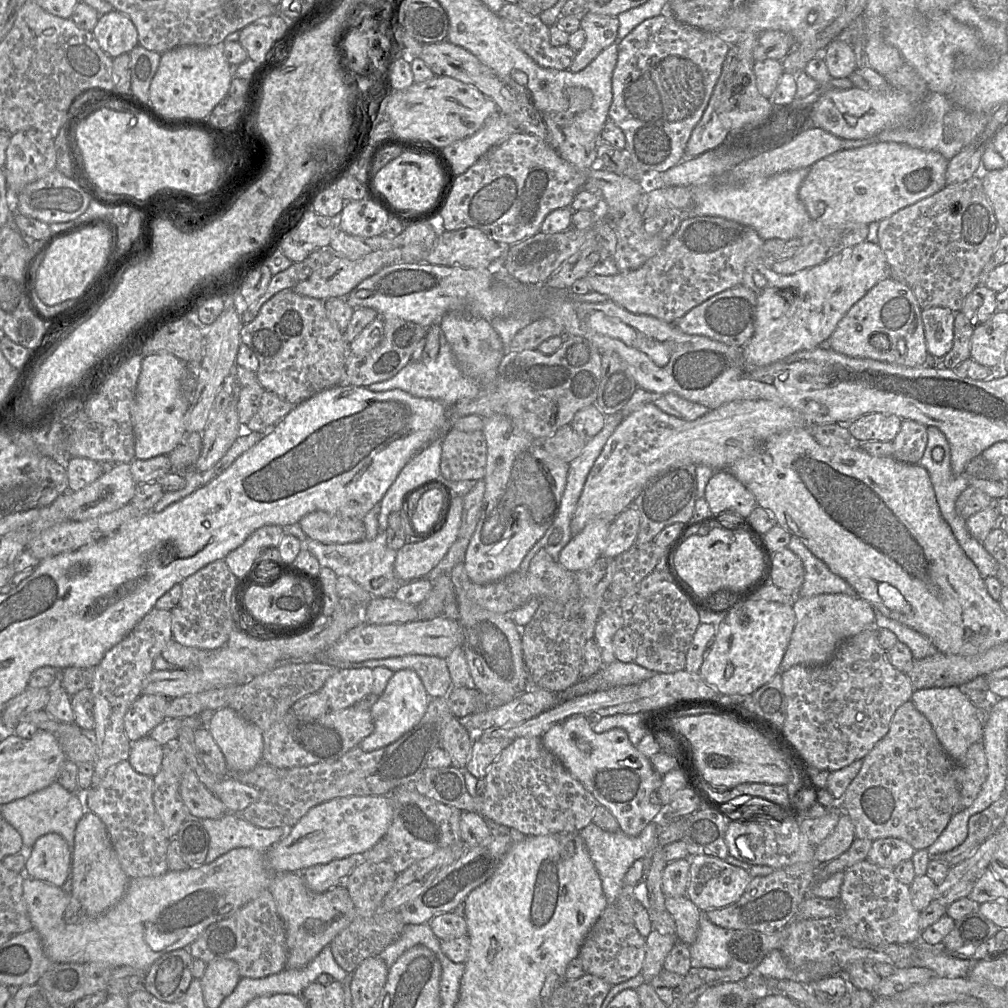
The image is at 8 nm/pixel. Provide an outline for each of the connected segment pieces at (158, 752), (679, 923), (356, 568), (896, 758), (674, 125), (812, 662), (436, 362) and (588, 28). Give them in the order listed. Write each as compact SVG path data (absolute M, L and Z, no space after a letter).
M147 735L132 743L128 760L136 772L153 778L161 768L163 756L164 746Z
M686 895L666 897L665 907L675 922L678 941L688 946L694 943L699 932L698 907Z
M379 532L373 540L362 540L345 544L323 544L307 537L302 543L319 561L321 567L332 569L336 575L347 576L366 590L372 598L381 598L393 595L395 590L403 583L395 575L394 562L397 551L387 544L385 532Z
M910 700L895 712L888 733L864 757L863 765L839 801L855 828L857 839L898 838L915 850L927 849L947 827L958 800L962 808L978 796L988 773L983 742L971 745L962 764L955 764L940 744L931 723Z
M666 12L643 21L619 42L609 120L623 131L625 152L642 172L663 173L685 158L686 145L709 104L729 49L726 37L683 24Z
M795 593L793 609L796 623L782 659L779 674L794 665L822 666L827 664L842 641L873 627L875 621L874 609L868 602L845 594L796 597Z
M443 332L439 336L440 349L438 356L432 361L421 360L425 344L425 338L419 341L412 354L411 361L394 377L383 382L373 383L366 388L372 392L401 389L415 397L439 401L447 407L453 406L459 400L475 397L480 391L481 386L463 374L455 362L451 347Z
M586 11L580 18L580 28L584 30L586 40L569 67L573 73L586 68L603 50L614 44L619 29L617 17Z

